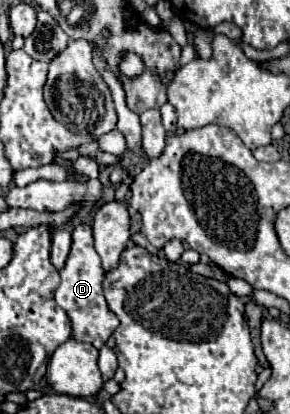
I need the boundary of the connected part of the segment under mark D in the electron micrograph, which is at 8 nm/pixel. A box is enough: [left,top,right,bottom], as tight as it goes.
[55,225,119,349]

